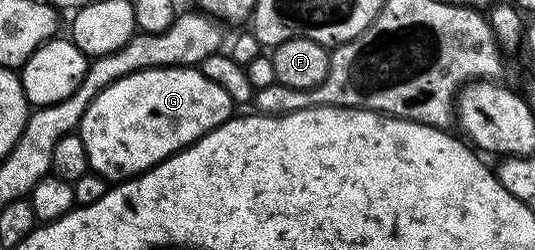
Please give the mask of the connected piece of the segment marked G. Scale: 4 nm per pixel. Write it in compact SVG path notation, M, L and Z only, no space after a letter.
M159 66L157 70L138 70L101 90L96 100L92 100L88 112L84 112L80 133L84 148L88 148L91 171L102 178L111 178L109 181L117 184L127 178L138 177L164 159L185 150L193 142L200 141L205 134L224 125L235 110L236 104L228 96L228 92L224 92L220 84L212 84L212 80L208 80L201 69Z

